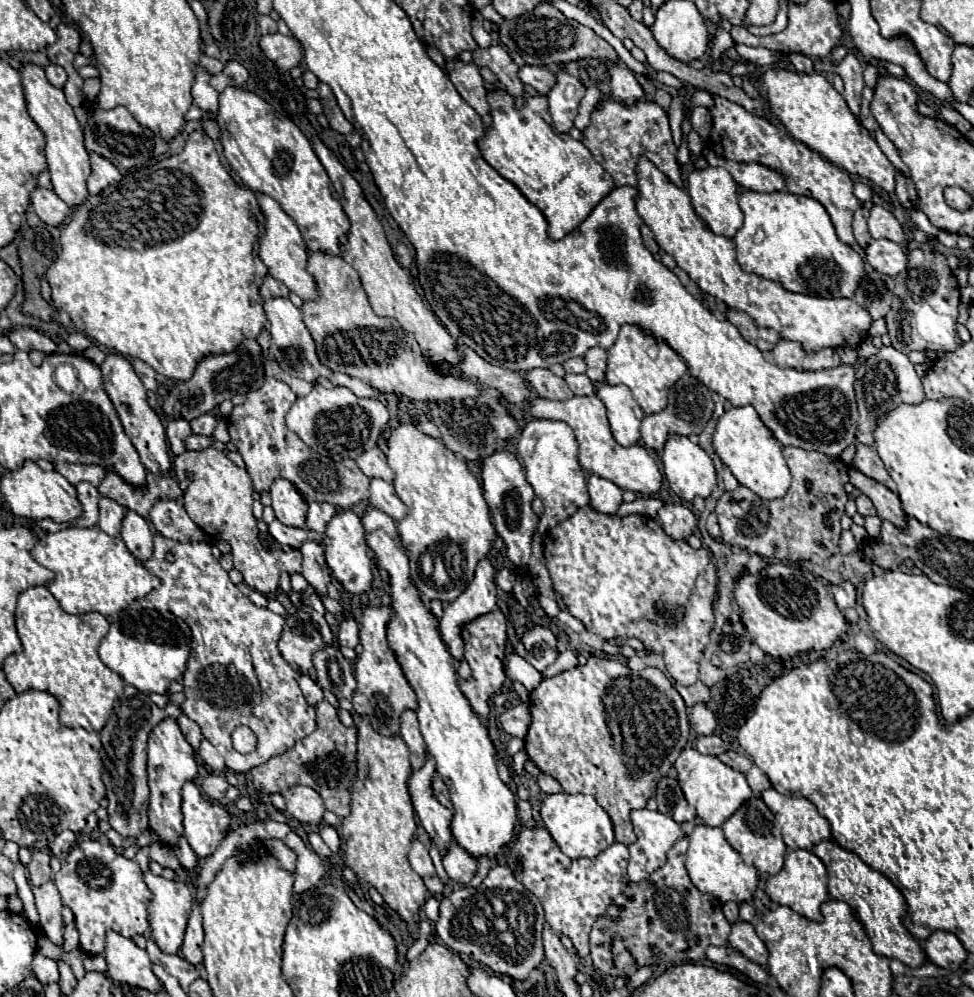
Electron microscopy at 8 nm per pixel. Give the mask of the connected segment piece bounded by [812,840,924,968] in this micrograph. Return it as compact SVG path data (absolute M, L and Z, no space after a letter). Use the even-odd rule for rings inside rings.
M822 840L812 848L812 852L824 862L828 870L830 896L854 908L856 916L866 928L866 934L872 940L874 952L886 958L896 958L910 968L918 968L924 962L924 952L920 950L918 940L902 924L902 916L906 916L906 900L898 892L898 888L894 888L894 884L890 884L890 880L886 880L882 872L870 868L866 862L860 860L858 854L846 852L834 840Z

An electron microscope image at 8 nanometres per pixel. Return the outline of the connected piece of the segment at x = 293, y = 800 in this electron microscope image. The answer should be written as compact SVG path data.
M292 786L292 788L288 788L284 798L286 798L288 814L292 814L298 822L304 822L304 824L322 822L326 808L316 790L306 788L306 786Z

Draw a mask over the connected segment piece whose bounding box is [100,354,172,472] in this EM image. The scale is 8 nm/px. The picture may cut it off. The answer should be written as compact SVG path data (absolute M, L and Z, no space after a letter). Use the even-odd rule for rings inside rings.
M108 354L106 360L100 364L100 370L102 370L104 390L106 390L108 398L112 400L112 404L114 404L120 420L122 420L122 426L124 426L126 434L130 436L136 452L140 454L142 464L150 472L170 472L172 462L170 462L170 456L168 456L164 426L162 426L160 418L156 416L156 412L148 406L146 388L144 388L142 380L138 378L138 374L134 372L130 360L124 358L122 354Z

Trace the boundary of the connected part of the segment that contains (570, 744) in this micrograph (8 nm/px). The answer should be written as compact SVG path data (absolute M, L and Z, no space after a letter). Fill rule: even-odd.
M590 656L584 666L576 666L542 682L530 692L532 722L524 738L528 758L544 772L556 778L566 794L590 794L608 812L616 840L632 844L636 840L630 812L644 808L654 796L656 784L674 766L680 750L688 744L690 728L682 696L658 668L632 672L628 666L610 658ZM613 680L630 680L634 698L640 704L640 720L648 720L648 750L642 750L640 766L628 768L624 758L623 737L618 723L606 720L602 695Z

